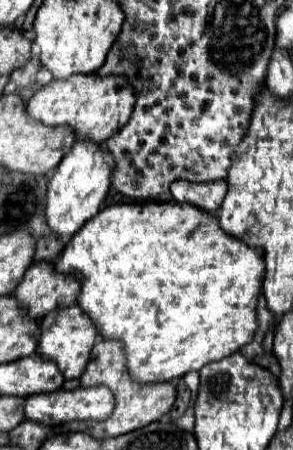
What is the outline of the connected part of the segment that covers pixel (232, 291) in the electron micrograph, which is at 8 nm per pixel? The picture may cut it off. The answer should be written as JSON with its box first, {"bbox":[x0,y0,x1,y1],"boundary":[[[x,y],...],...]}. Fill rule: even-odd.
{"bbox":[55,201,263,383],"boundary":[[[137,201],[137,203],[119,203],[105,207],[71,237],[63,253],[57,257],[55,269],[59,273],[79,277],[81,281],[81,293],[77,299],[79,307],[95,321],[95,325],[99,327],[99,335],[103,339],[123,341],[127,367],[137,383],[161,383],[161,381],[179,379],[187,371],[199,371],[203,365],[219,361],[239,351],[243,345],[247,345],[253,339],[257,331],[257,301],[263,287],[263,253],[259,253],[259,249],[251,249],[239,239],[231,239],[229,233],[223,233],[217,217],[207,217],[207,213],[191,209],[191,205],[175,205],[175,201]]]}

